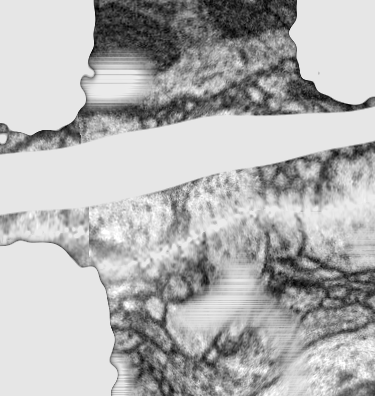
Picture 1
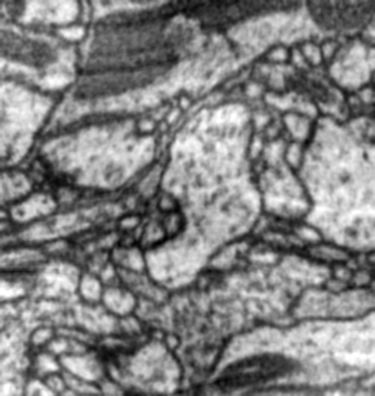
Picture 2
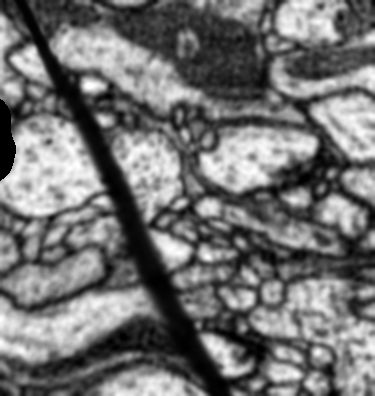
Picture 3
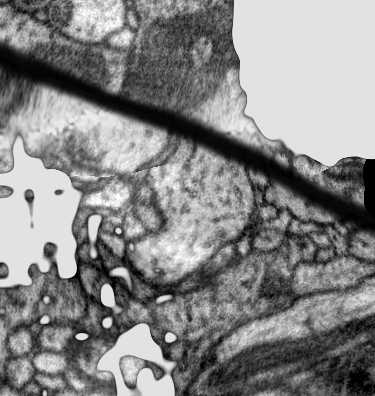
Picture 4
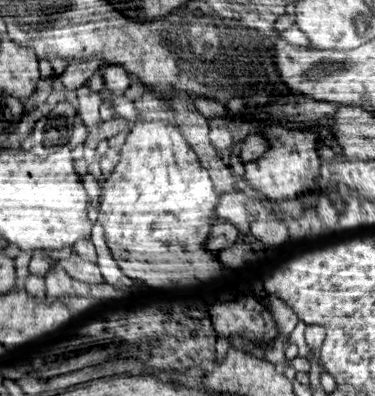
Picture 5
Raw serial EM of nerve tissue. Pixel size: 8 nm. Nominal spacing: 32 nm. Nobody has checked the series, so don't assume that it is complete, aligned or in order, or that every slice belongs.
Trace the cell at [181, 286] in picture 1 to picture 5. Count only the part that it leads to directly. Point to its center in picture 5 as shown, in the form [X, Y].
[239, 256]

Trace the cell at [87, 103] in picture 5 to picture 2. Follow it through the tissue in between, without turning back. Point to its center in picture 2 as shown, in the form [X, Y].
[293, 101]

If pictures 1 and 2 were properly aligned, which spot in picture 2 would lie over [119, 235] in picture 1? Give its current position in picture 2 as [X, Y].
[94, 178]

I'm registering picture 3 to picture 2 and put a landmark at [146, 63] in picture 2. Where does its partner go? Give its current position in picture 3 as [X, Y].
[210, 72]

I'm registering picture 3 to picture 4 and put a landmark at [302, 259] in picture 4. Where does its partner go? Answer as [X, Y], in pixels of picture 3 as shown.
[86, 243]

